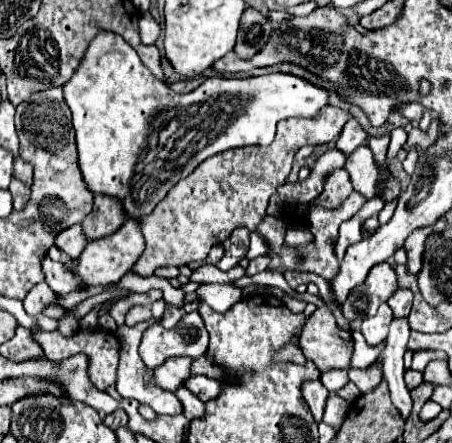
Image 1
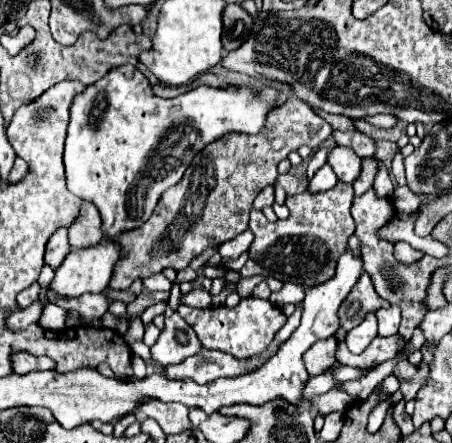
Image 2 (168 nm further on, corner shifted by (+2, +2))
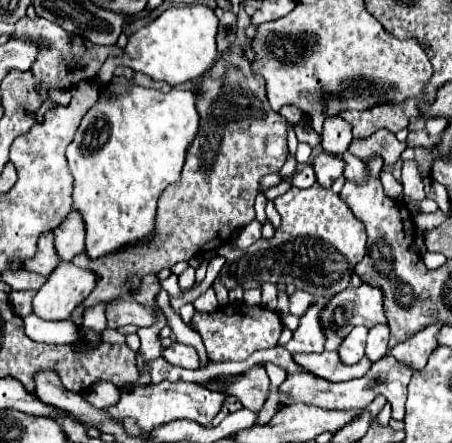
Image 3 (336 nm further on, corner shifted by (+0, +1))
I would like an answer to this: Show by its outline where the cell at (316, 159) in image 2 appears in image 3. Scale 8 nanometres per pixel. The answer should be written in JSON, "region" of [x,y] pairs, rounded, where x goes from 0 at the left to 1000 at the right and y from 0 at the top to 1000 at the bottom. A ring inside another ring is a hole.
{"region":[[[686,370],[673,375],[673,379],[642,406],[642,415],[646,415],[650,424],[686,424],[695,411],[699,411],[699,397],[695,397],[695,384],[690,384]]]}

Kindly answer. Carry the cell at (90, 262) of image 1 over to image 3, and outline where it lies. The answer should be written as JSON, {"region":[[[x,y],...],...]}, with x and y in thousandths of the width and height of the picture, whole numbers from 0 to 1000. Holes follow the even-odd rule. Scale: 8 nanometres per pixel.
{"region":[[[133,591],[102,641],[80,659],[71,704],[93,722],[150,722],[159,700],[208,655],[208,646],[208,619],[155,591]]]}

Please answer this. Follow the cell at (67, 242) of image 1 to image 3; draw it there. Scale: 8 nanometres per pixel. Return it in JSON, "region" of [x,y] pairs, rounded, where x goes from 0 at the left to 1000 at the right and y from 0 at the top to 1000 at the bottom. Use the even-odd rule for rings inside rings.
{"region":[[[102,524],[102,528],[93,528],[93,537],[84,537],[84,564],[80,564],[75,582],[62,582],[49,605],[106,623],[128,600],[128,591],[133,591],[133,582],[119,564],[119,528]]]}

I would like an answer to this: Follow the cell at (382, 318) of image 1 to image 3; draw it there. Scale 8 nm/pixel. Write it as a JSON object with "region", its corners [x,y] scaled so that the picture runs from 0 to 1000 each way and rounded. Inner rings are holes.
{"region":[[[805,736],[783,740],[757,772],[757,781],[748,786],[748,804],[761,822],[788,822],[792,813],[805,808],[805,786],[810,786],[810,758],[814,745]]]}

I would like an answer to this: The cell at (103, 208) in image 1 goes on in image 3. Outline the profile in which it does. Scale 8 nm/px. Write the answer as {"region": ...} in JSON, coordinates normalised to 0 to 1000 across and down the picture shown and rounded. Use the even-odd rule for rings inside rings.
{"region":[[[155,479],[146,497],[115,519],[119,524],[119,555],[133,587],[155,591],[168,573],[186,569],[186,501],[173,479]]]}

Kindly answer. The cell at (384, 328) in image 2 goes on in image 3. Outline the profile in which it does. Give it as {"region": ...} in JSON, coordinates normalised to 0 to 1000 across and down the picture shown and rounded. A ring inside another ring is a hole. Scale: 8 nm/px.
{"region":[[[827,736],[814,749],[814,772],[810,772],[810,808],[827,822],[836,808],[845,808],[858,790],[858,736]]]}

